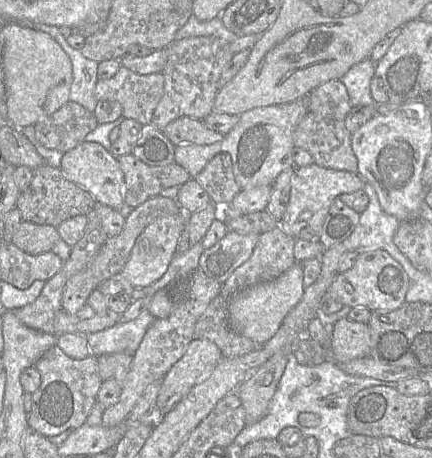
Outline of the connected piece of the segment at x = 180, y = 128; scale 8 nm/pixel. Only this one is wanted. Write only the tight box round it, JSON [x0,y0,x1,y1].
[161,117,224,146]

